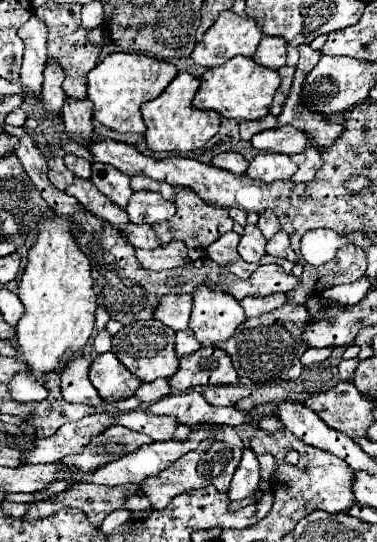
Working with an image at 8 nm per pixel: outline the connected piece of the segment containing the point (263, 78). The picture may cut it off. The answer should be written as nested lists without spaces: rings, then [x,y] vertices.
[[[233,56],[221,66],[215,66],[207,70],[199,78],[201,86],[195,92],[193,106],[199,110],[215,110],[223,118],[235,118],[235,120],[261,120],[265,114],[269,114],[269,106],[273,100],[275,90],[279,88],[279,74],[269,68],[261,68],[253,62],[253,58],[245,56]]]

